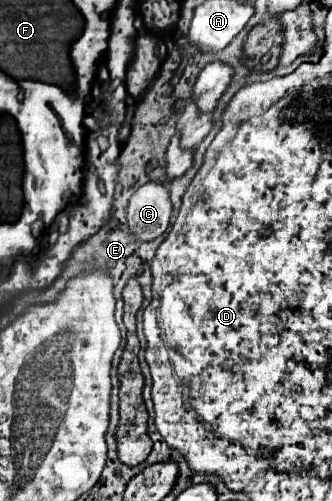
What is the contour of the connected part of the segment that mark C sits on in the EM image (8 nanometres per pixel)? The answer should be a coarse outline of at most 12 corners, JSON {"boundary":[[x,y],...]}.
{"boundary":[[142,185],[126,219],[136,239],[162,235],[172,217],[170,191]]}

